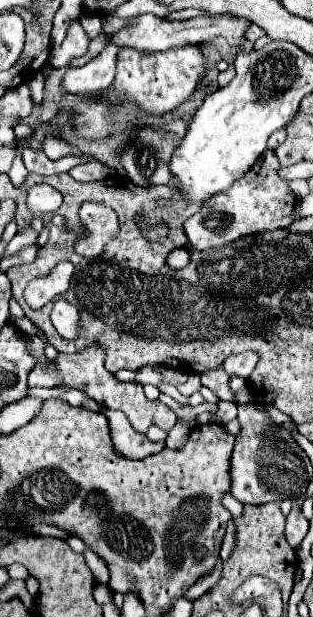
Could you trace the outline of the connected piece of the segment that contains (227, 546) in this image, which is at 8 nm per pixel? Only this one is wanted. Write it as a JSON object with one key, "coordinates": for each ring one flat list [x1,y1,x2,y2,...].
{"coordinates":[[230,520,230,522,228,522,228,528,226,528,224,542,222,542,220,558,222,558,222,560,228,560,230,554,234,552,234,546,236,546,236,524,234,524,234,520]]}

